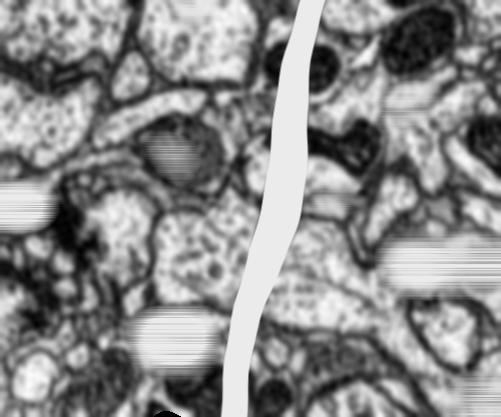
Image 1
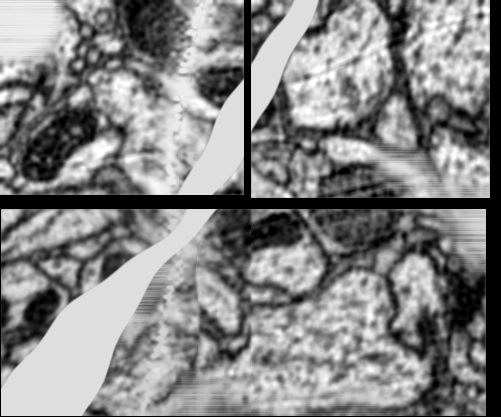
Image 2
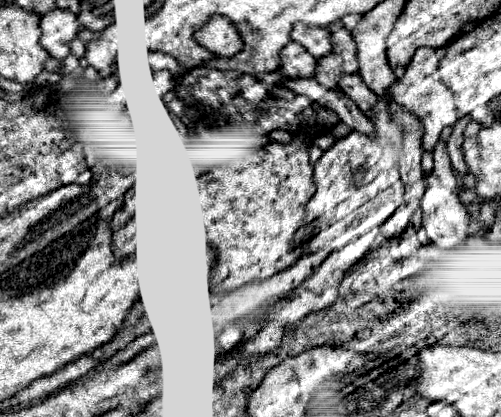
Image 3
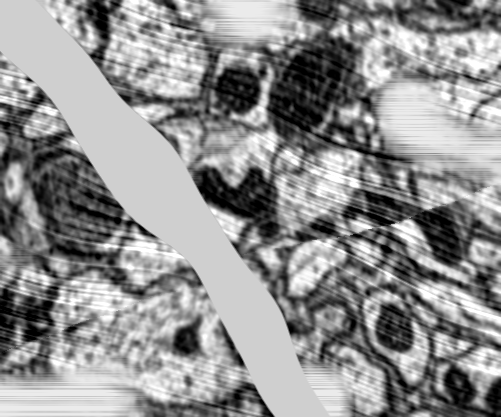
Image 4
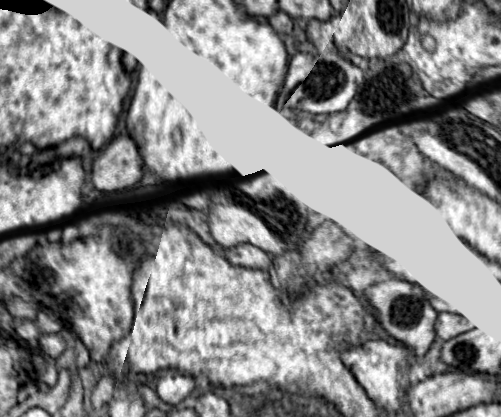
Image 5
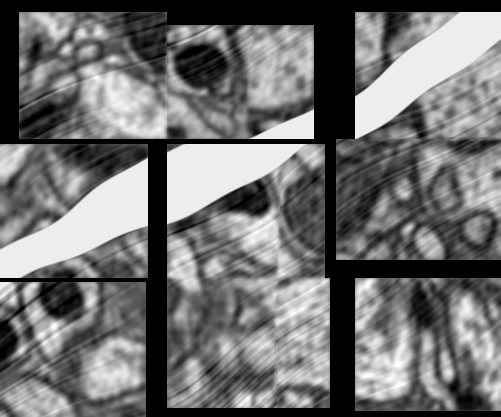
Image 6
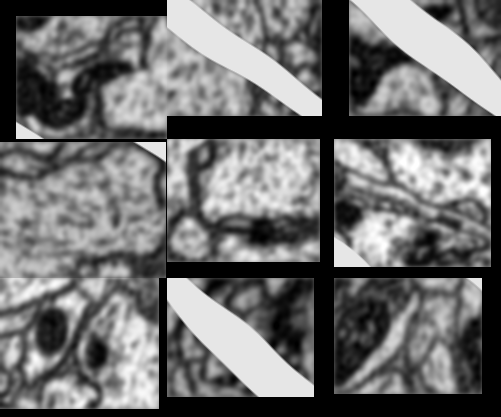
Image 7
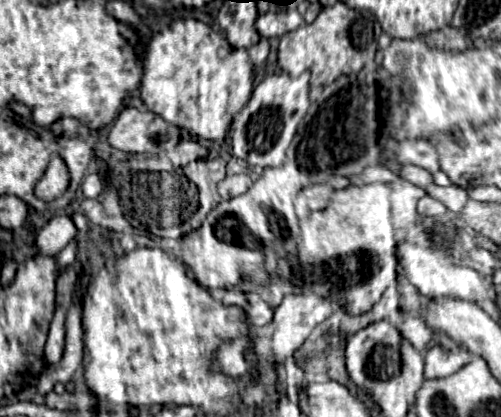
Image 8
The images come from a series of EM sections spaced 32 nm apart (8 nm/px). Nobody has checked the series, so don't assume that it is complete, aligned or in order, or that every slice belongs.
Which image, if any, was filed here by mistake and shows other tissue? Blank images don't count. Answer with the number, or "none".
3

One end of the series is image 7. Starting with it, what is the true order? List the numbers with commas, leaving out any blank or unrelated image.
7, 5, 1, 2, 4, 6, 8

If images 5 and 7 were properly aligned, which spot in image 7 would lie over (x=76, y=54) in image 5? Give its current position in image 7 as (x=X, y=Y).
(x=255, y=149)

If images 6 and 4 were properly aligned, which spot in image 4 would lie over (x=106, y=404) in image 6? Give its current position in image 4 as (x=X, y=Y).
(x=355, y=412)

